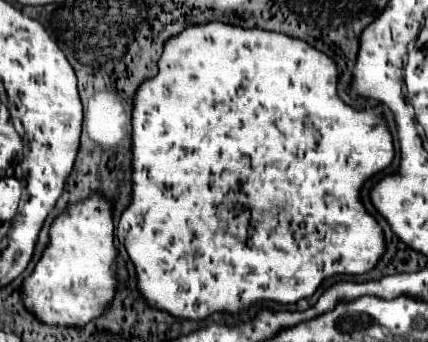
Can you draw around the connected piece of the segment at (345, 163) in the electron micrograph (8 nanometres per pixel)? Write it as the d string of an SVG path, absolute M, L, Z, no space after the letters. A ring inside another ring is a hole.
M210 22L204 26L190 26L182 34L170 38L170 42L164 46L164 54L158 66L160 72L154 78L146 80L134 98L134 198L132 204L122 212L116 228L120 242L124 242L128 256L136 264L138 290L148 300L148 304L168 310L170 314L180 318L200 320L214 312L244 312L250 304L260 300L294 304L300 298L312 296L316 288L334 274L364 274L366 270L376 266L376 262L384 254L384 236L378 222L372 216L366 216L366 210L360 204L360 188L370 176L390 166L390 162L394 160L394 144L390 130L382 120L380 108L352 110L338 98L338 70L326 54L318 52L302 40L284 34L240 28L224 22Z

